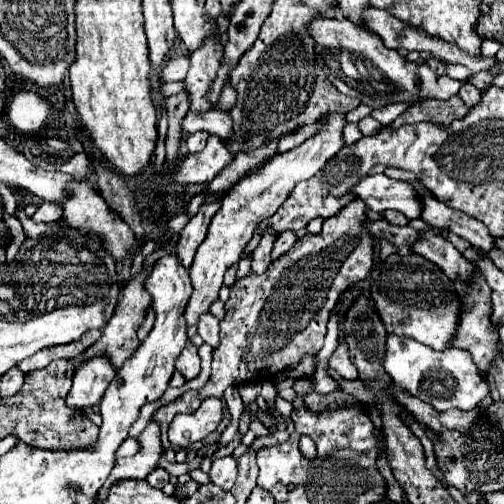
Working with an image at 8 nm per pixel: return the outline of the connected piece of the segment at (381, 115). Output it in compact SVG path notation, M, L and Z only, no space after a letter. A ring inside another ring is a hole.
M413 100L410 103L396 102L389 104L388 106L373 110L371 116L375 118L382 126L389 126L404 110L408 108L408 105L412 105L415 102Z

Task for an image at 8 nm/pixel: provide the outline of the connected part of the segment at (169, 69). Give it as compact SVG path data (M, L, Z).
M180 56L180 58L168 60L168 64L160 72L160 80L162 82L180 82L180 80L184 80L184 76L188 72L188 64L190 64L190 56Z

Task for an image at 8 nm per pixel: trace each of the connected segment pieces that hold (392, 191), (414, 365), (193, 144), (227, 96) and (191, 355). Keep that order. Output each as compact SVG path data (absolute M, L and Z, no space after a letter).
M384 174L366 176L356 184L356 194L362 198L370 210L384 212L384 210L398 210L408 220L416 220L422 214L422 200L418 190L400 180L390 180Z
M386 336L386 356L384 370L402 390L408 390L412 396L428 402L436 410L474 410L486 394L496 396L496 386L480 376L470 354L460 348L432 350L408 336Z
M196 132L196 134L190 134L190 138L186 138L186 144L188 144L188 150L190 152L198 152L206 146L206 140L208 140L208 132Z
M226 84L224 90L222 90L222 96L220 96L220 102L218 102L218 110L228 110L228 108L232 108L234 100L236 100L236 94L232 92L232 86Z
M188 340L188 344L184 346L184 352L178 356L176 360L176 370L186 378L192 380L200 374L200 356L198 356L198 348Z

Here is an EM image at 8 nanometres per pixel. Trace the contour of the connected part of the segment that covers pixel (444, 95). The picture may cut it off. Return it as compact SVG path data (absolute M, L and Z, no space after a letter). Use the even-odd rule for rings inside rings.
M426 63L420 65L418 74L421 79L420 93L417 97L419 101L424 99L447 100L456 95L461 85L464 84L446 75L432 78L432 70Z

